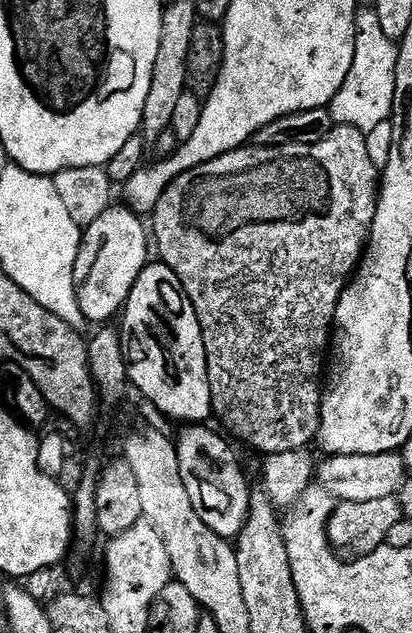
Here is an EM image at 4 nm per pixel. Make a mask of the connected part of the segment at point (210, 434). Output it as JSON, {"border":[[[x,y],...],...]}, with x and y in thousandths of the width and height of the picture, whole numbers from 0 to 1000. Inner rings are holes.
{"border":[[[449,671],[437,679],[439,689],[425,694],[434,747],[444,747],[444,766],[454,766],[473,810],[483,810],[483,817],[493,817],[493,829],[532,848],[573,853],[604,815],[609,765],[595,758],[595,744],[566,714],[568,701],[544,686],[524,687],[507,671]]]}

